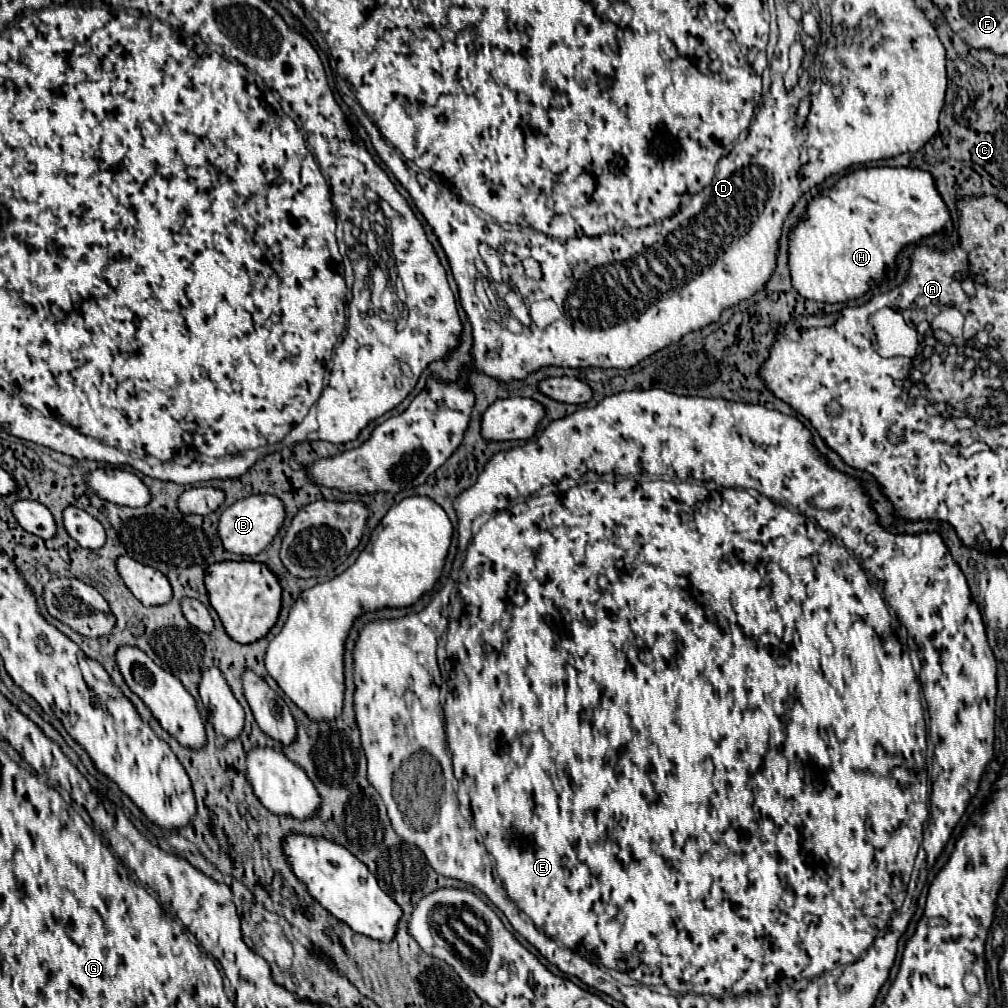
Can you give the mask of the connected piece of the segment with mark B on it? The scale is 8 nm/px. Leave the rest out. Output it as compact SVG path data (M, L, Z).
M251 495L245 499L235 501L231 507L227 507L219 517L219 539L223 547L229 553L243 555L243 557L255 557L259 555L279 533L279 527L285 519L283 503L273 495Z

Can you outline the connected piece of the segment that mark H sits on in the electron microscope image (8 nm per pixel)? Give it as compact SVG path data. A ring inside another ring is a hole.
M909 167L857 169L841 177L831 189L823 189L811 203L807 203L805 217L789 231L791 285L801 297L823 303L839 303L861 297L869 291L871 279L883 279L885 269L895 265L895 257L903 245L915 243L941 229L951 229L951 217L927 171Z

